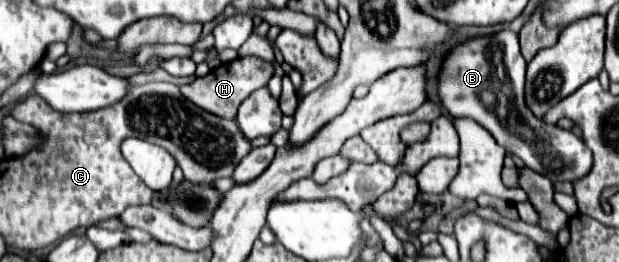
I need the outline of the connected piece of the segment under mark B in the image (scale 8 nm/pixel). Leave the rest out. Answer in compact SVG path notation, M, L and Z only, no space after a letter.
M513 31L479 35L457 43L445 53L439 75L437 95L451 117L471 117L483 125L495 141L515 153L529 169L545 175L549 181L577 181L593 167L593 153L575 133L533 117L525 105L525 69L527 63L519 51L519 39Z

